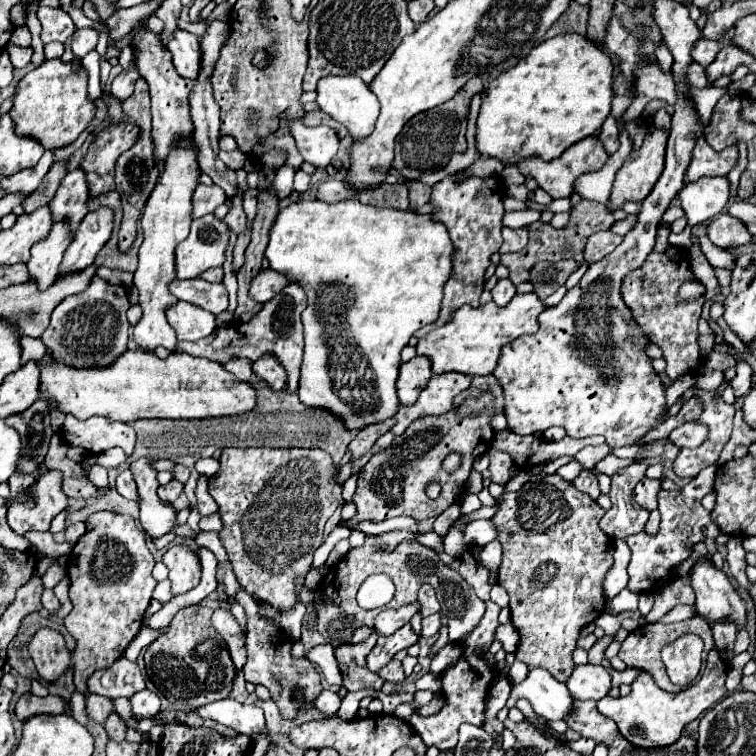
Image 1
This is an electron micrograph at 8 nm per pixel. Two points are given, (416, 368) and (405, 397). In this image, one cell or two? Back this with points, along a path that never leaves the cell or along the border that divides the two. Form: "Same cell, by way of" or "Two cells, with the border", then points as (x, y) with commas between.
Same cell, by way of (410, 383)

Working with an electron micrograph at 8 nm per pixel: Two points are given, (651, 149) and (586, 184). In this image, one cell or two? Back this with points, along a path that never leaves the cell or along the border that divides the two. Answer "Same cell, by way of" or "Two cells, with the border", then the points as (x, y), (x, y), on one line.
Two cells, with the border (610, 206), (610, 196), (616, 172), (623, 166), (625, 159), (627, 159), (627, 157), (629, 157), (629, 155), (631, 155), (631, 153), (634, 151)

